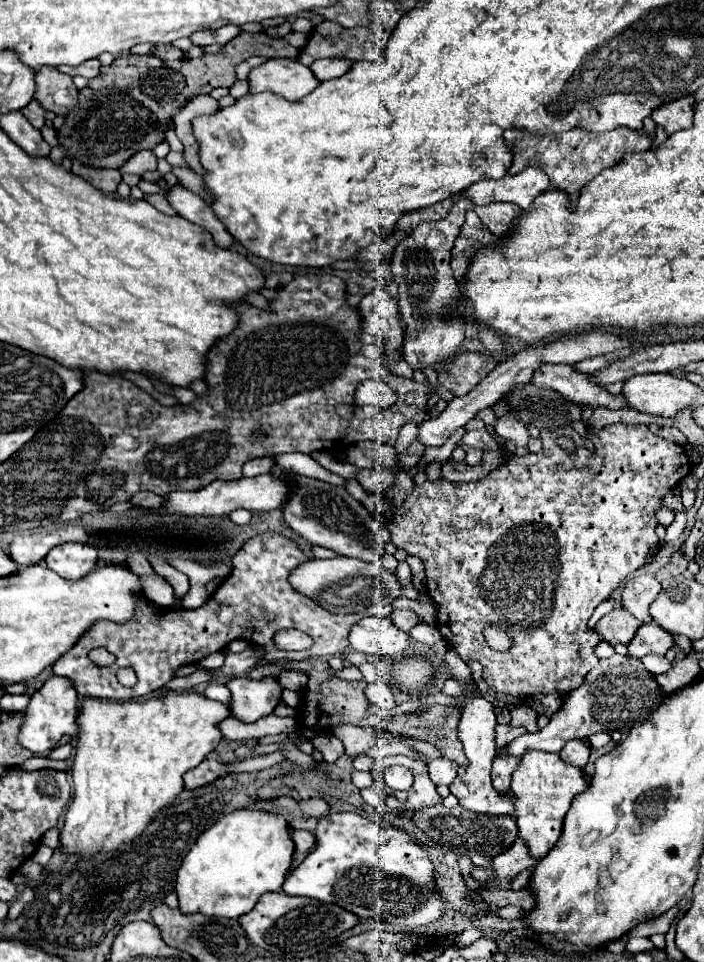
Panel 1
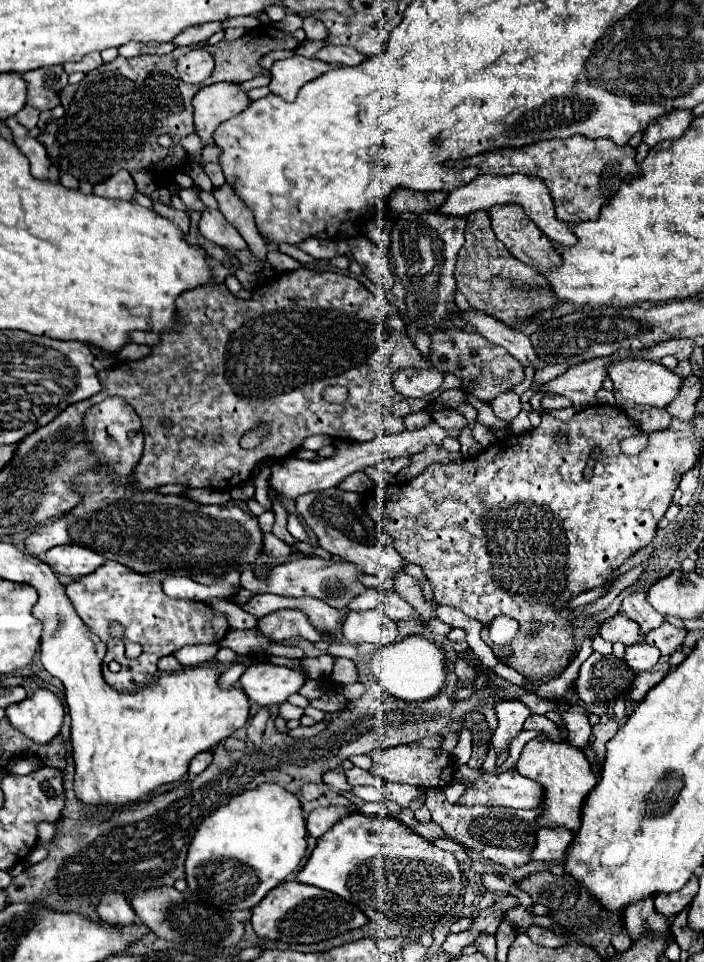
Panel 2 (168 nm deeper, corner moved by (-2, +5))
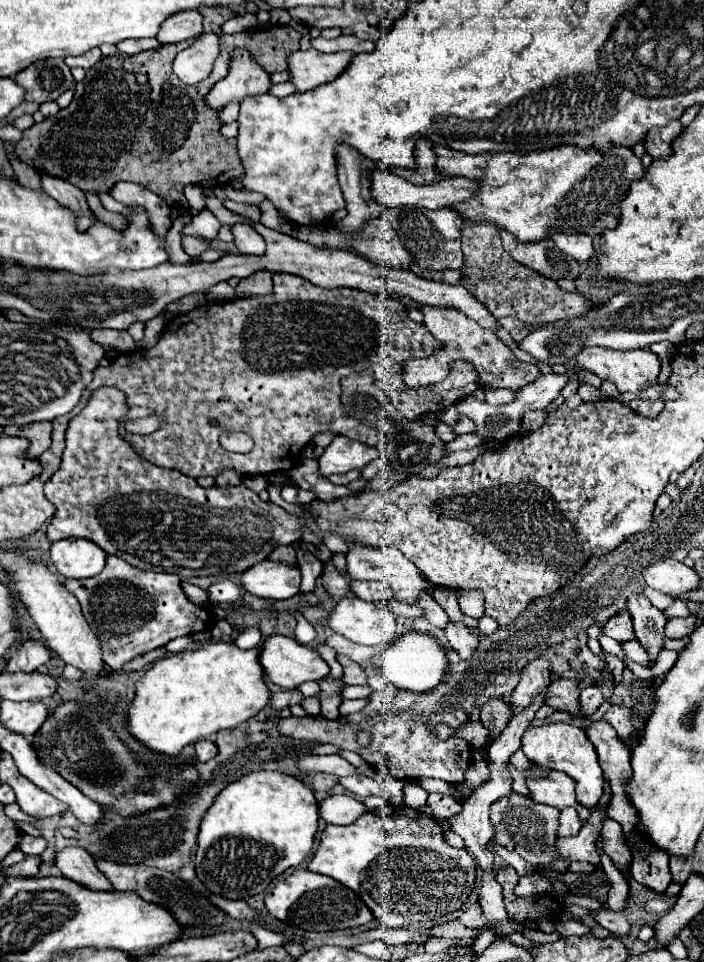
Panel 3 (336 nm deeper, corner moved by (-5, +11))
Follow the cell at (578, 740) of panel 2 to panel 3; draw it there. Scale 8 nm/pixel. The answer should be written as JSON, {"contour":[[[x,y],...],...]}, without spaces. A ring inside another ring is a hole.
{"contour":[[[589,686],[589,688],[581,690],[581,710],[583,710],[583,714],[591,716],[603,702],[605,702],[605,696],[597,686]]]}

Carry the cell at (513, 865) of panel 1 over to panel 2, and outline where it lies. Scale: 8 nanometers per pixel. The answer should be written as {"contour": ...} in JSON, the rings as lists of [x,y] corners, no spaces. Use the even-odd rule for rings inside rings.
{"contour":[[[540,828],[536,834],[536,846],[532,850],[532,860],[540,860],[540,862],[562,860],[572,838],[574,834],[566,828]]]}

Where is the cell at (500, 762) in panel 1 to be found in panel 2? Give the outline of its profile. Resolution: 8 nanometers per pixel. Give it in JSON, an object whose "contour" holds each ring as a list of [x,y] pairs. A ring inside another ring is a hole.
{"contour":[[[498,702],[496,716],[498,716],[498,728],[494,730],[490,744],[500,756],[500,752],[506,752],[510,742],[522,730],[522,724],[530,716],[530,710],[520,702]]]}

